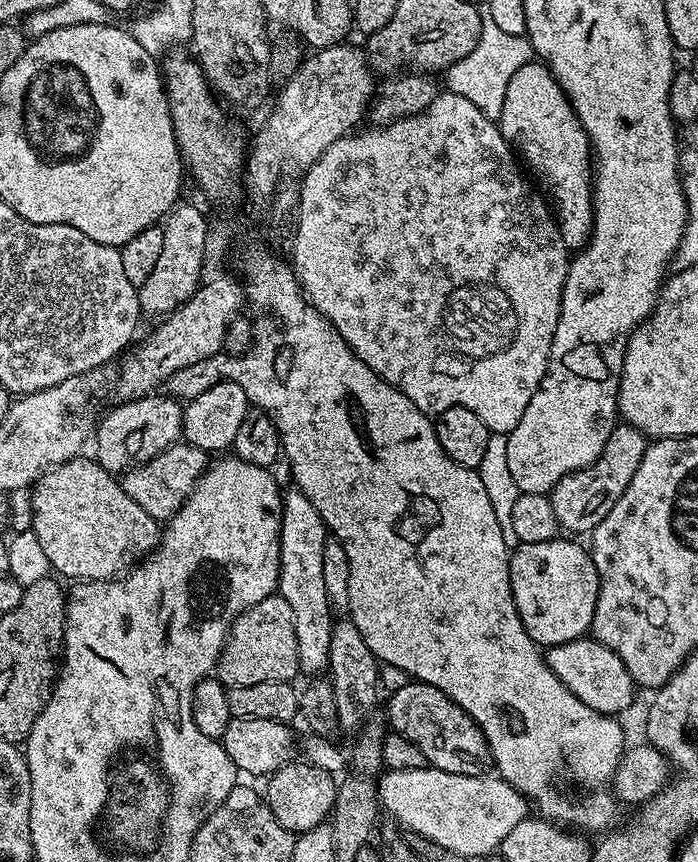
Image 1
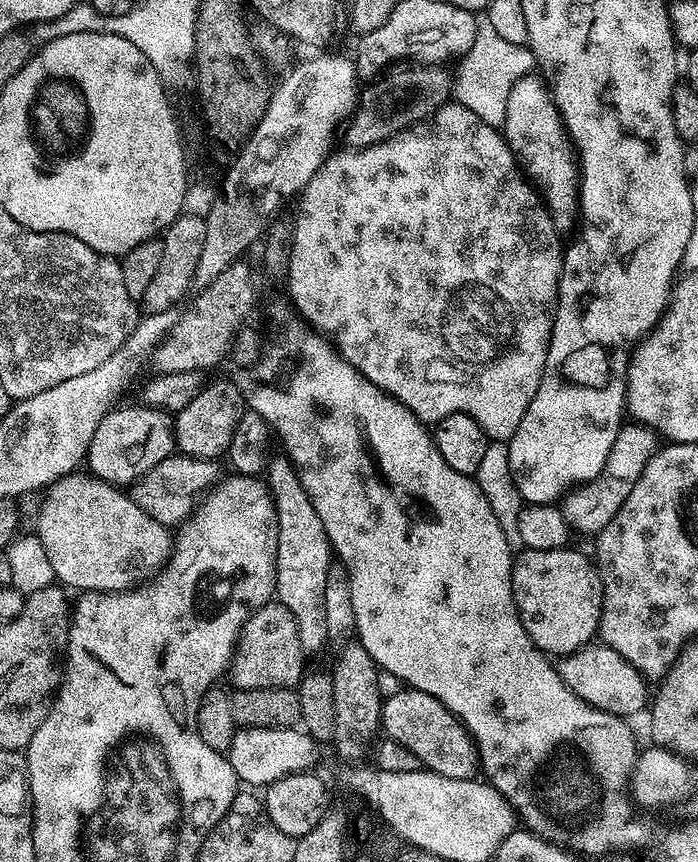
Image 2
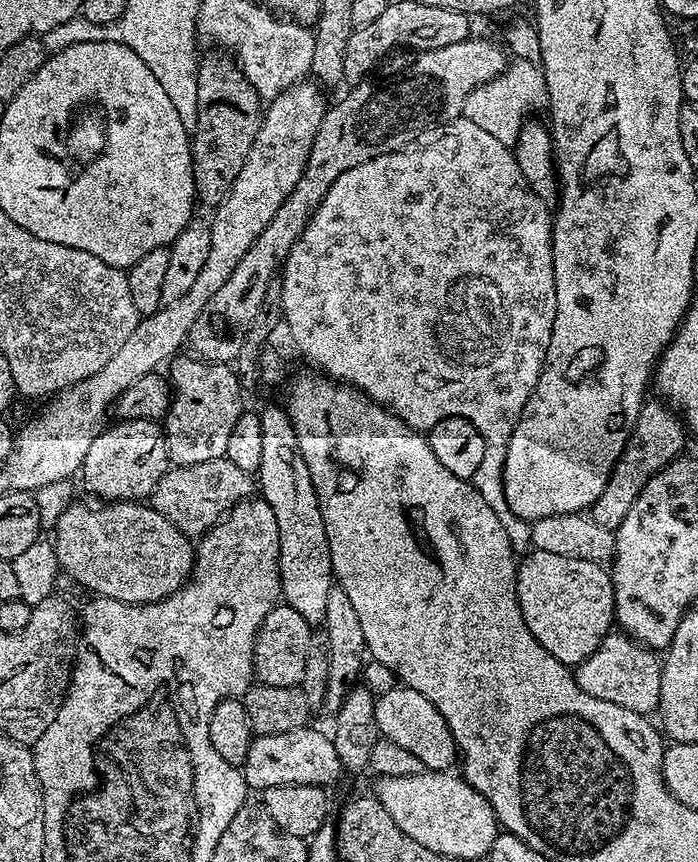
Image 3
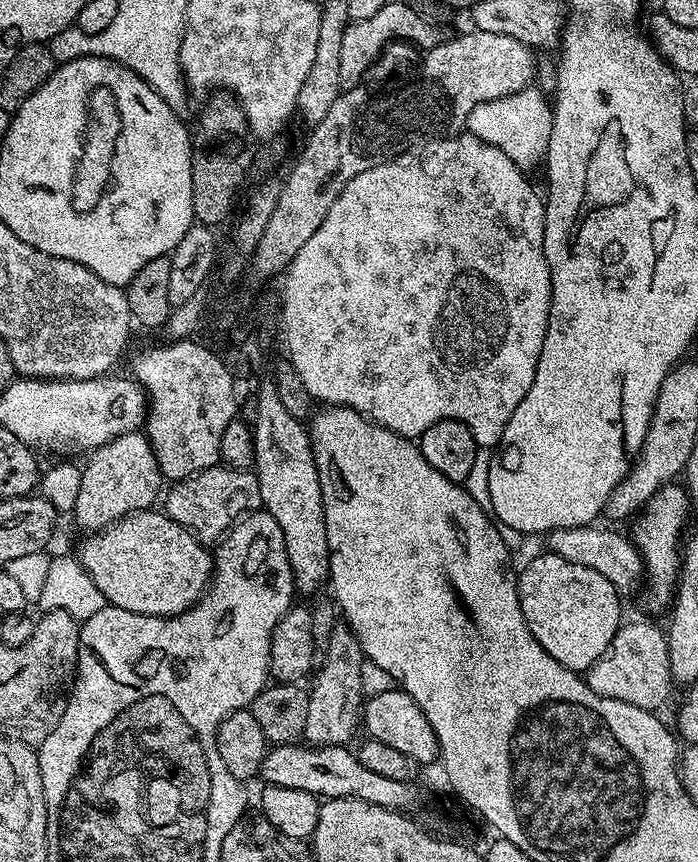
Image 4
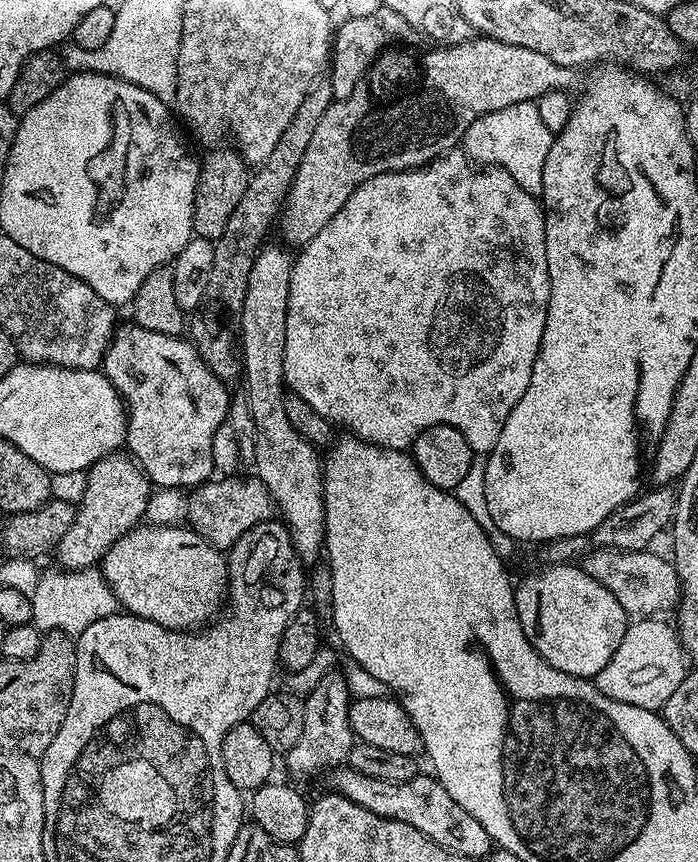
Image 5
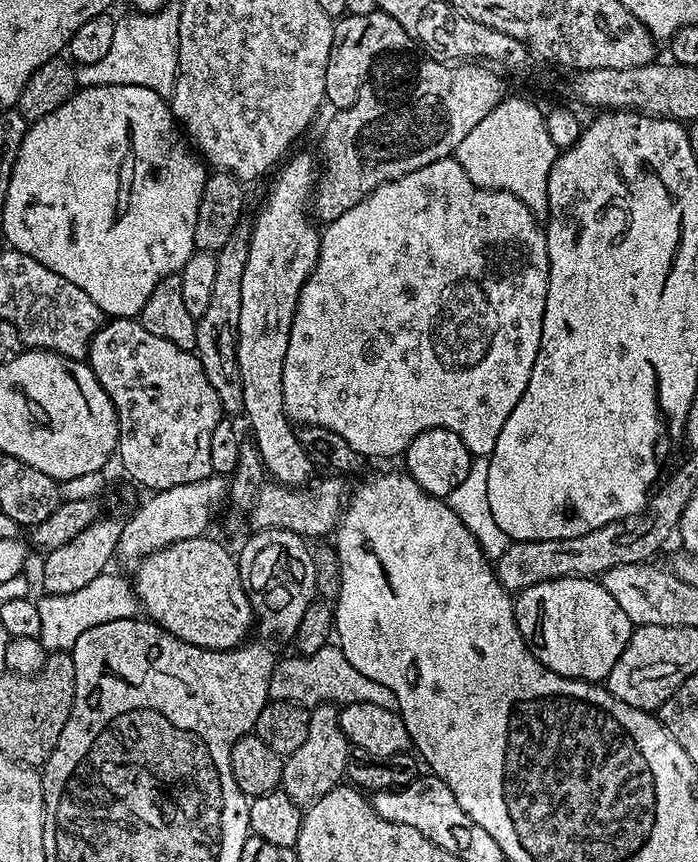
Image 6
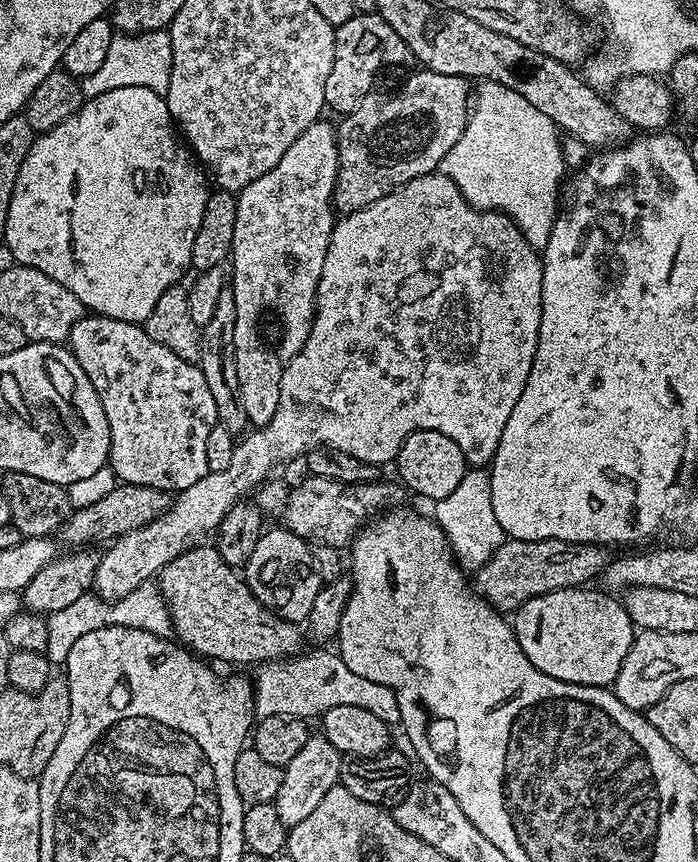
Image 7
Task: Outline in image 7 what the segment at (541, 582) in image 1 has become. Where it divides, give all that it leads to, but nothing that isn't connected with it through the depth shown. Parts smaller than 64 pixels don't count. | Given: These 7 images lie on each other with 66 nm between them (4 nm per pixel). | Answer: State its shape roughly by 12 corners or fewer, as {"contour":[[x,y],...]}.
{"contour":[[595,587],[530,598],[522,654],[550,678],[608,688],[634,639]]}

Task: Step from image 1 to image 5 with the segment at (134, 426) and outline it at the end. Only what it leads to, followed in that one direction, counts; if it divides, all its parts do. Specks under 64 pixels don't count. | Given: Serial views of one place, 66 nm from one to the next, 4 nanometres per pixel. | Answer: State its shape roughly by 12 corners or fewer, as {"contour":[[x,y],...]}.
{"contour":[[128,454],[88,469],[86,494],[54,553],[95,569],[147,517],[154,491]]}

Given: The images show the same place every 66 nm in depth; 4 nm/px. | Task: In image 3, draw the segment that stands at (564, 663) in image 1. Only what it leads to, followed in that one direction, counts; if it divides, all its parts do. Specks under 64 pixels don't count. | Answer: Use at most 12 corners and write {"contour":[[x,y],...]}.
{"contour":[[613,630],[575,665],[586,694],[652,714],[661,657]]}

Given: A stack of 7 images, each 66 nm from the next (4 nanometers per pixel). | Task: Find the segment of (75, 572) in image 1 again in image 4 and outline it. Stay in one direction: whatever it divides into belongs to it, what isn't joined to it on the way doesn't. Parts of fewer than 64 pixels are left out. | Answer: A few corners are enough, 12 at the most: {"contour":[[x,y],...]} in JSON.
{"contour":[[160,510],[88,534],[81,567],[111,607],[194,607],[213,553]]}

